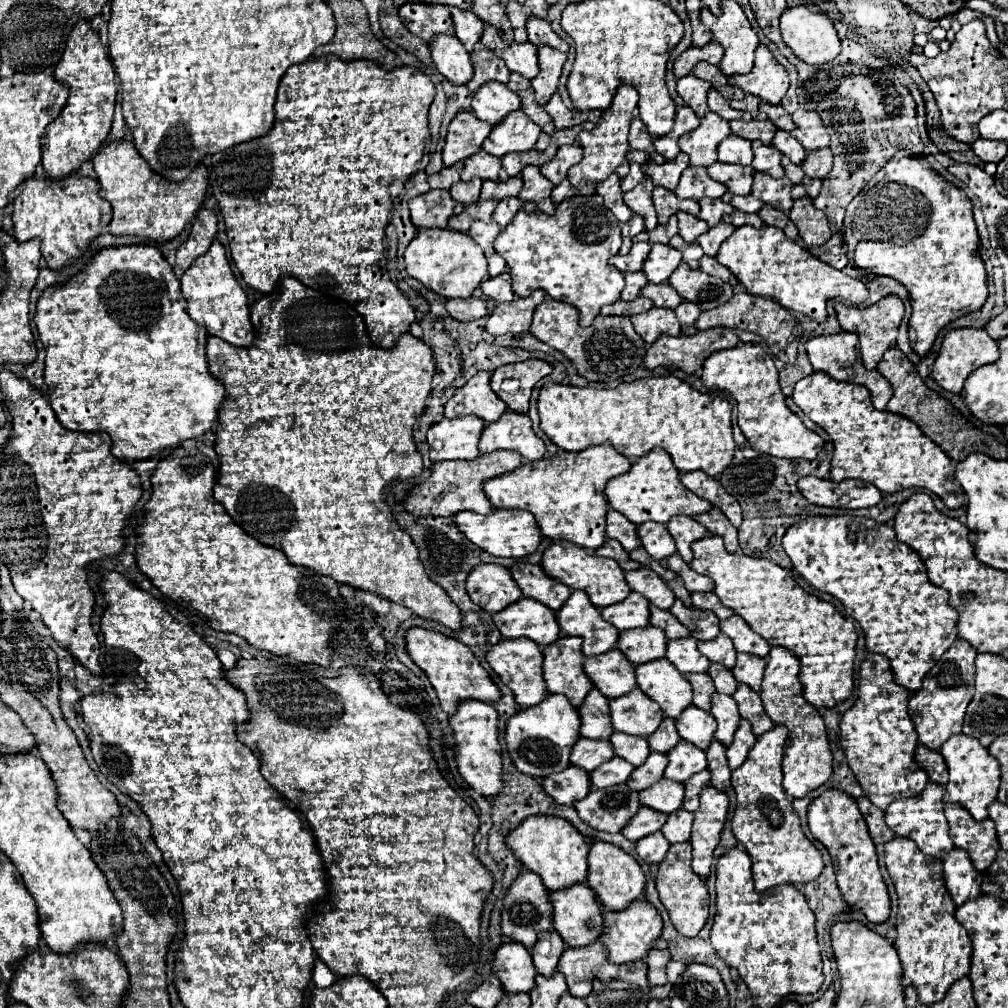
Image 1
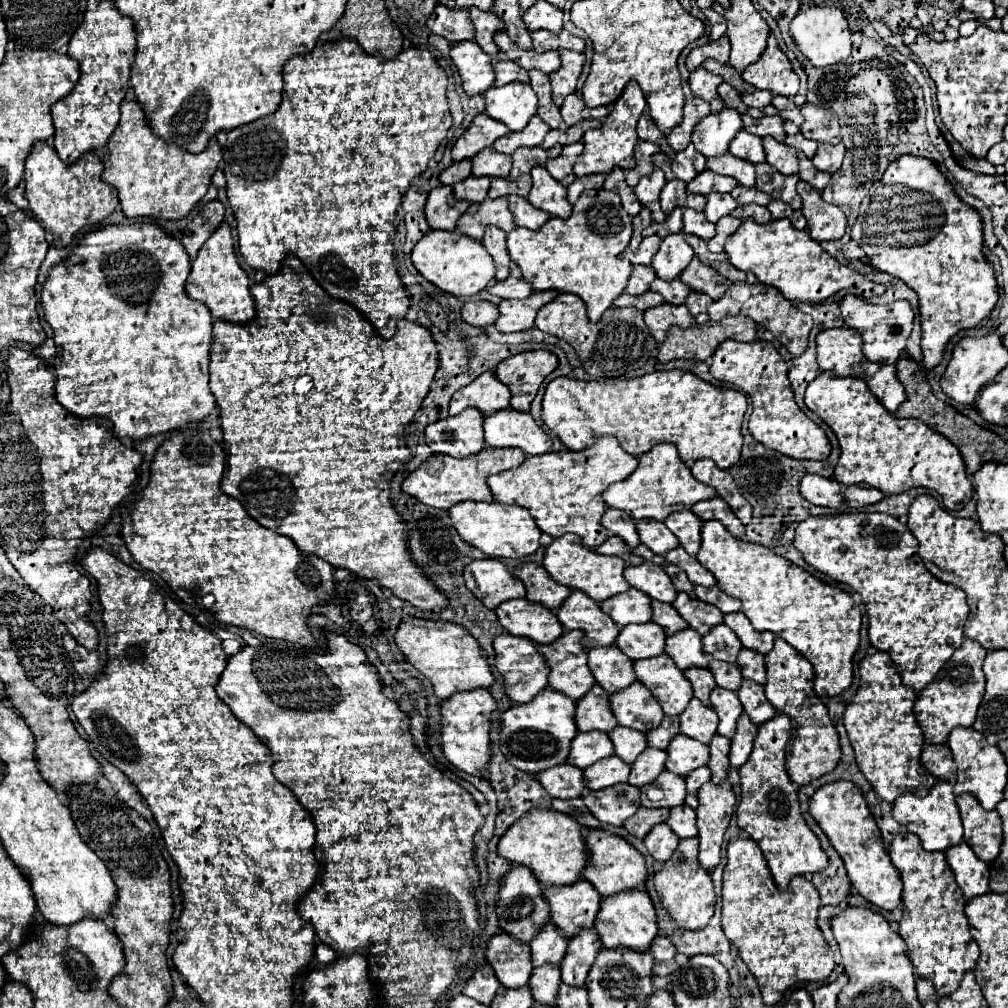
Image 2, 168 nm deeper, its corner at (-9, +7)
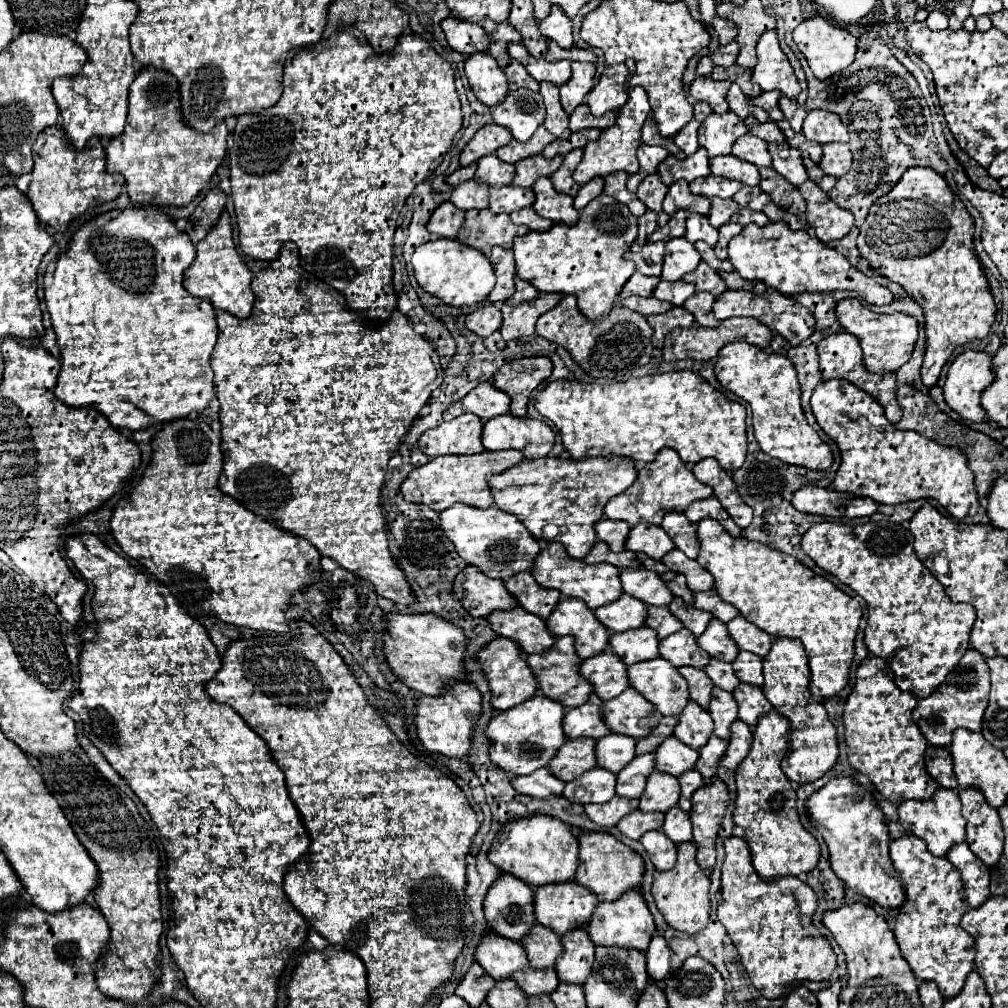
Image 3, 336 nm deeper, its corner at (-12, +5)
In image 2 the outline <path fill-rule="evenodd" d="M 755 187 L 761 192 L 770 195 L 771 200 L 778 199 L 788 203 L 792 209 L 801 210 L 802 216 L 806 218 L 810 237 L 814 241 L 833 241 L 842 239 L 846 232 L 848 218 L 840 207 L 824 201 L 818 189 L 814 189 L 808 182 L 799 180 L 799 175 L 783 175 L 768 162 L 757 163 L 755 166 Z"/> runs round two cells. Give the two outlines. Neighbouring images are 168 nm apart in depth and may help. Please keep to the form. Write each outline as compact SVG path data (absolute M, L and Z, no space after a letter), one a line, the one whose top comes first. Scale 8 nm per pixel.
M768 162L757 163L755 174L755 187L770 195L771 200L784 201L796 211L802 209L802 199L797 193L799 175L783 175Z
M798 181L797 193L802 199L802 216L806 218L810 237L814 241L842 239L848 218L840 207L824 201L818 189L808 182Z

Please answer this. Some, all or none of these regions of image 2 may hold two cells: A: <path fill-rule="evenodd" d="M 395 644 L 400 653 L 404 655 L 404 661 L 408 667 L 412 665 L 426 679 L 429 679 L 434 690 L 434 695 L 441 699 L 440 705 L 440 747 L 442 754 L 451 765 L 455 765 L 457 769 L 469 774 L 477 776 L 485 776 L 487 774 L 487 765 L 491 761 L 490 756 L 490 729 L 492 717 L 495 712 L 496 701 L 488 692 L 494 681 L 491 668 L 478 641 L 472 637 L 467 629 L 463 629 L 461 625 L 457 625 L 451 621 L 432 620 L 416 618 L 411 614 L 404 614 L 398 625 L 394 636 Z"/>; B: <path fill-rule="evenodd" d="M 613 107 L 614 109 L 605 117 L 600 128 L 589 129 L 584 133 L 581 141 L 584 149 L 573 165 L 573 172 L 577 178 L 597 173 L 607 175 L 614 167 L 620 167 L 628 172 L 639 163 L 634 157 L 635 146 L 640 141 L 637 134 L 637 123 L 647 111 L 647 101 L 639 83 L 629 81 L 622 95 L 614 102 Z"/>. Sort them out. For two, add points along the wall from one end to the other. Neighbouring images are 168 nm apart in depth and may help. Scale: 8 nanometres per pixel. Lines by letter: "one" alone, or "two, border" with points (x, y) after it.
A: two, border (487, 688), (480, 687), (456, 691), (441, 700)
B: one

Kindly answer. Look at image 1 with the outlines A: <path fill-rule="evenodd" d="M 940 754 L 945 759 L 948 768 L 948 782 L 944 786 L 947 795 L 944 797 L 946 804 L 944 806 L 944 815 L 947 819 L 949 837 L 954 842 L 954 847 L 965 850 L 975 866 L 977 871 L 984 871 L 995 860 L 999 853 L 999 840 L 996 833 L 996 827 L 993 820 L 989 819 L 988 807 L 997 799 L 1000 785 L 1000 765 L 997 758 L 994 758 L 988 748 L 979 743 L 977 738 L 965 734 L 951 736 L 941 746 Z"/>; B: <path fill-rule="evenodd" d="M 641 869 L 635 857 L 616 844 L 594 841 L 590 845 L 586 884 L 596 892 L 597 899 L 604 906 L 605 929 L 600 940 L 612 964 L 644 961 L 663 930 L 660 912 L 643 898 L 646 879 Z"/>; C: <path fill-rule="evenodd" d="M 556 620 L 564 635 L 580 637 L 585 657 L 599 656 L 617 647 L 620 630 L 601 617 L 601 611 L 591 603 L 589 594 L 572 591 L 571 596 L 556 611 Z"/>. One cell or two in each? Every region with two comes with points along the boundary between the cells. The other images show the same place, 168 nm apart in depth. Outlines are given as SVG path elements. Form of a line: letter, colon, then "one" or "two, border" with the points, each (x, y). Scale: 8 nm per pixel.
A: two, border (946, 803), (954, 802), (962, 805), (975, 819), (987, 818)
B: two, border (642, 898), (635, 899), (623, 909), (604, 911)
C: one

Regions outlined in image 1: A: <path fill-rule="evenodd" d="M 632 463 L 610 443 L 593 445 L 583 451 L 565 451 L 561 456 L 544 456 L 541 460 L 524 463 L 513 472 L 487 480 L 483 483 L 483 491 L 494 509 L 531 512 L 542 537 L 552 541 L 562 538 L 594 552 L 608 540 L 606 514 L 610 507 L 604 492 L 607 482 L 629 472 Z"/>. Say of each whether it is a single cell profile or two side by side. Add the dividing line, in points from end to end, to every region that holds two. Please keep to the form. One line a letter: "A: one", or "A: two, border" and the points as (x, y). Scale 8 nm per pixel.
A: one

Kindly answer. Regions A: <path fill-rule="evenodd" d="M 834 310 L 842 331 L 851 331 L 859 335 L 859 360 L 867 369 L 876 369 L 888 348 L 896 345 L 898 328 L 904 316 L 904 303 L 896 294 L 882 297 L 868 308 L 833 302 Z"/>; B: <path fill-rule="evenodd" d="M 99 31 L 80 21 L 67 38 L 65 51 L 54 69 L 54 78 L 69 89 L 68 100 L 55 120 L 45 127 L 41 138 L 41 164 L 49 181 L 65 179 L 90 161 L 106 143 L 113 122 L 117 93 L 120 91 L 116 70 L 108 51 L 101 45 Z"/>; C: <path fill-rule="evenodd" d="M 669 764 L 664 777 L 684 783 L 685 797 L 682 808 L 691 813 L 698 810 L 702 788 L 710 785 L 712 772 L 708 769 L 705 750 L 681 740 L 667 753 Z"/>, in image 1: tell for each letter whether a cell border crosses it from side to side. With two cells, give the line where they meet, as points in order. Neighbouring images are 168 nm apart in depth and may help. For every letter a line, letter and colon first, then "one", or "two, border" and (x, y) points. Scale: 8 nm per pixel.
A: one
B: one
C: two, border (707, 769), (699, 771), (683, 782)

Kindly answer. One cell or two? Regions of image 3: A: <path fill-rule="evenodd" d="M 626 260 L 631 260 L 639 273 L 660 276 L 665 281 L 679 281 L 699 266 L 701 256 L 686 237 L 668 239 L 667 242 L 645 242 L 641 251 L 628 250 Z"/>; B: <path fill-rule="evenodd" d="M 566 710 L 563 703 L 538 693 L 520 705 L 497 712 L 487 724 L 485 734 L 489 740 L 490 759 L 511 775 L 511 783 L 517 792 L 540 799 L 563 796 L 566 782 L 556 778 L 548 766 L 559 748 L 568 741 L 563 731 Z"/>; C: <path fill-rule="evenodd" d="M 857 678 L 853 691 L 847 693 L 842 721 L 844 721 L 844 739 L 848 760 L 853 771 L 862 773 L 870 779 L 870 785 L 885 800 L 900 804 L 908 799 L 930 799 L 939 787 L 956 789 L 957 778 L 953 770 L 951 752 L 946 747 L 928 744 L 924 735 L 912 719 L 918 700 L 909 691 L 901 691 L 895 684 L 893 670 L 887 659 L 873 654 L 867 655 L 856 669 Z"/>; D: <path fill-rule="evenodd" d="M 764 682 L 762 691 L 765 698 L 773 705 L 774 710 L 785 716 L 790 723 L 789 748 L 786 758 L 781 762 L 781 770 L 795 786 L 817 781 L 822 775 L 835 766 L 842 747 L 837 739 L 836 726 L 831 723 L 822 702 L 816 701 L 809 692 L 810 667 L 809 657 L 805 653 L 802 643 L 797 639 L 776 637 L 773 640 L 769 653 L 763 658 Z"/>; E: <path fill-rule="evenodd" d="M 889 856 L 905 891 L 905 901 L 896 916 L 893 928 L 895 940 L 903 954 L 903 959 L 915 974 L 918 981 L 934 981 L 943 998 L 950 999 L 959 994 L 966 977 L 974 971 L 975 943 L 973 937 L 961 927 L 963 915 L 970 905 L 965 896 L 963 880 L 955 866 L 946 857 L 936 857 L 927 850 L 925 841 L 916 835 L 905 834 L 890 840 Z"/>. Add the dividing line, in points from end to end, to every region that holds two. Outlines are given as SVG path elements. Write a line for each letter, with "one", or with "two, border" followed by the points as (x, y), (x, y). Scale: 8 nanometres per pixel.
A: two, border (665, 242), (663, 259), (660, 276)
B: two, border (547, 767), (537, 768), (528, 774), (511, 776)
C: two, border (928, 744), (923, 757), (924, 767), (940, 786)
D: one
E: one

